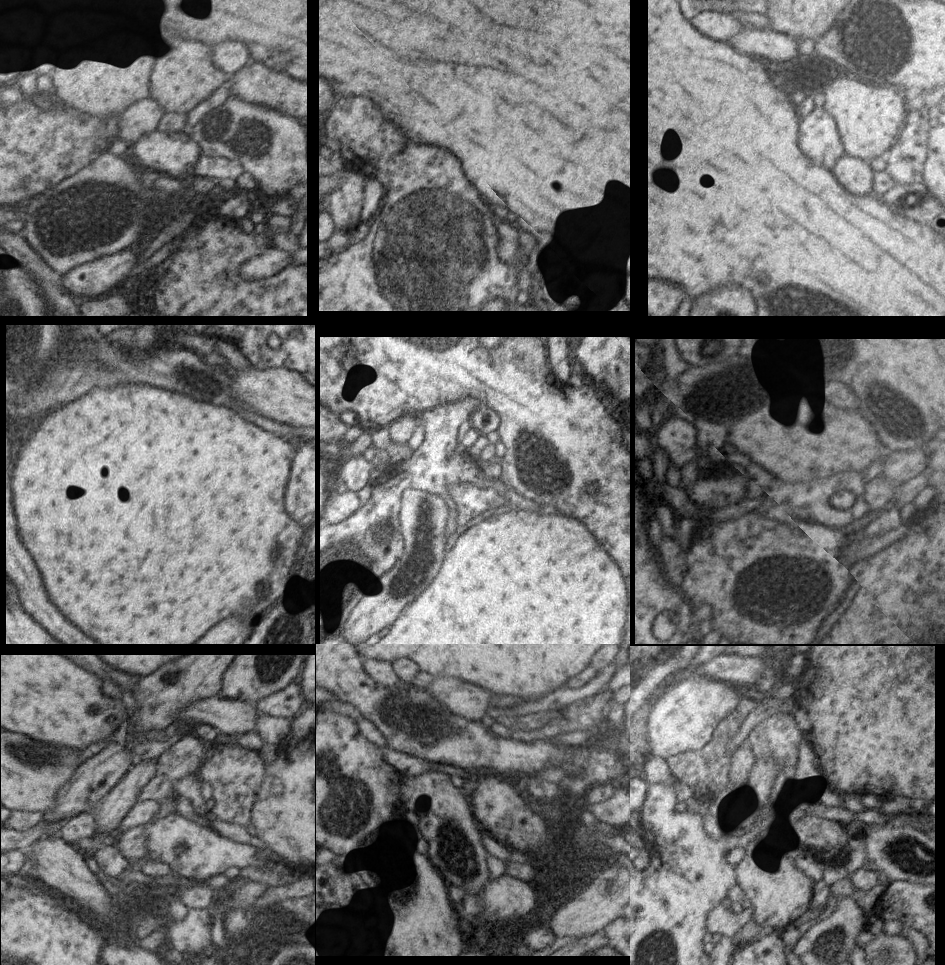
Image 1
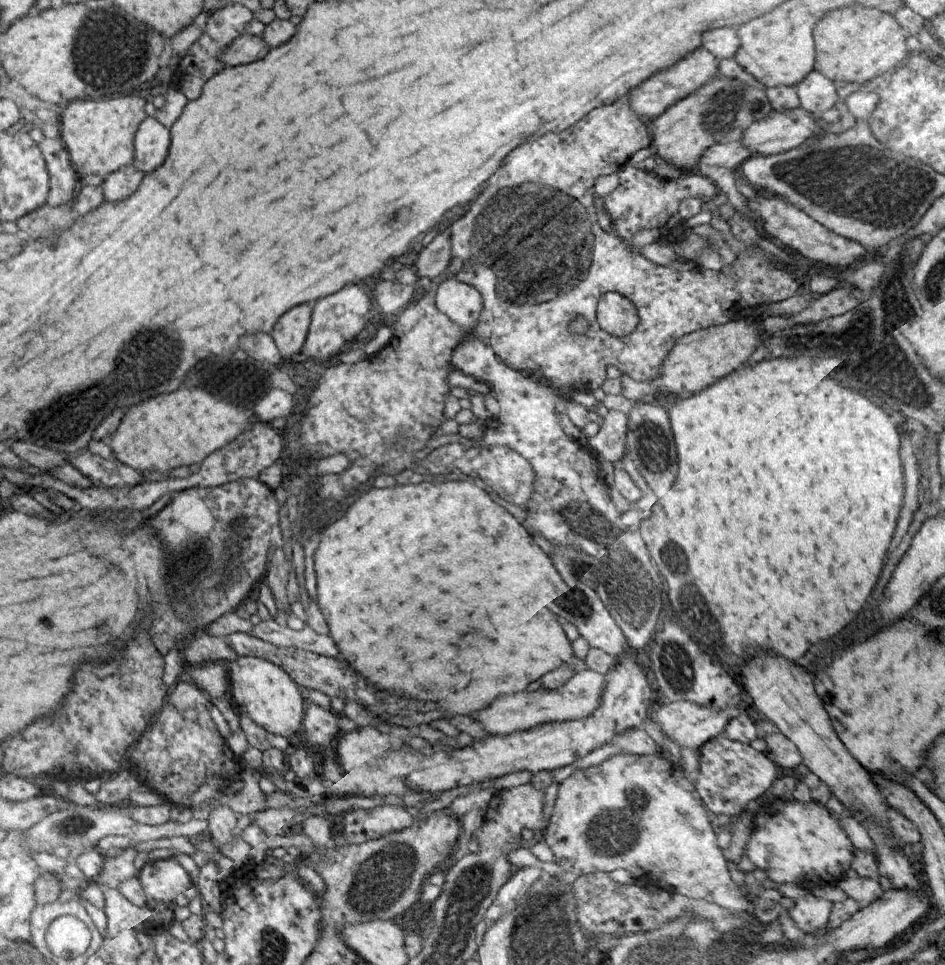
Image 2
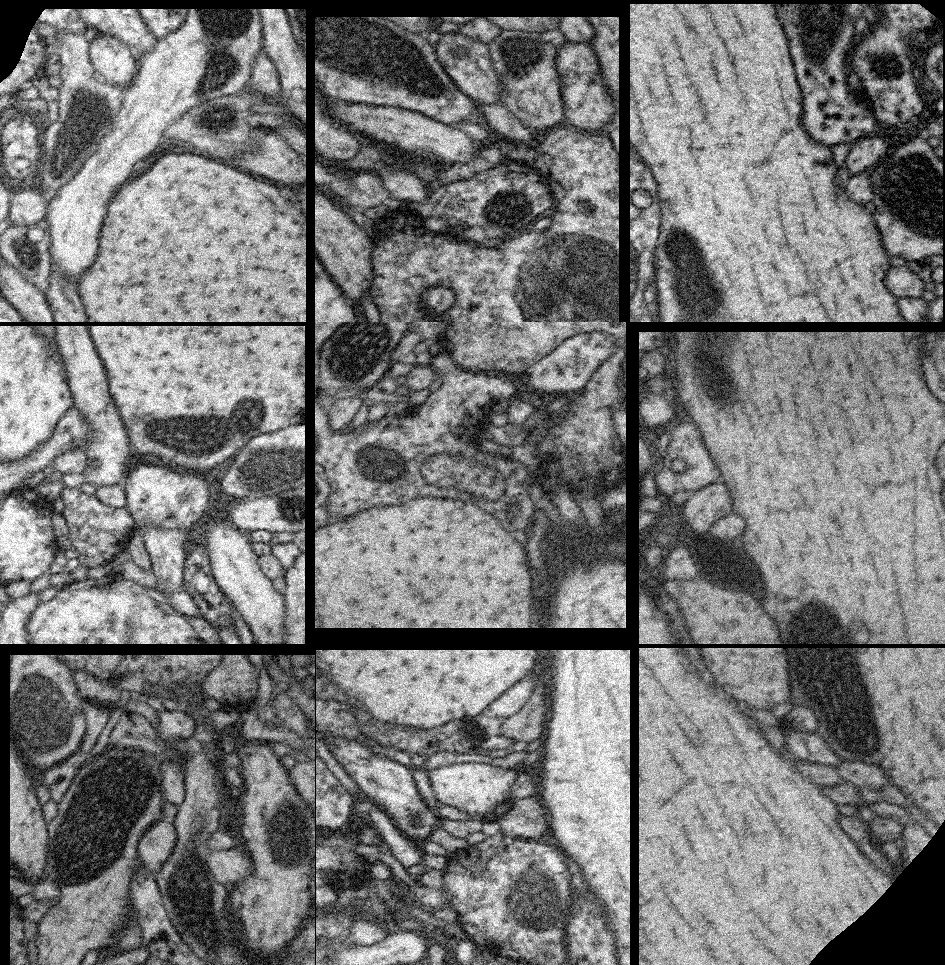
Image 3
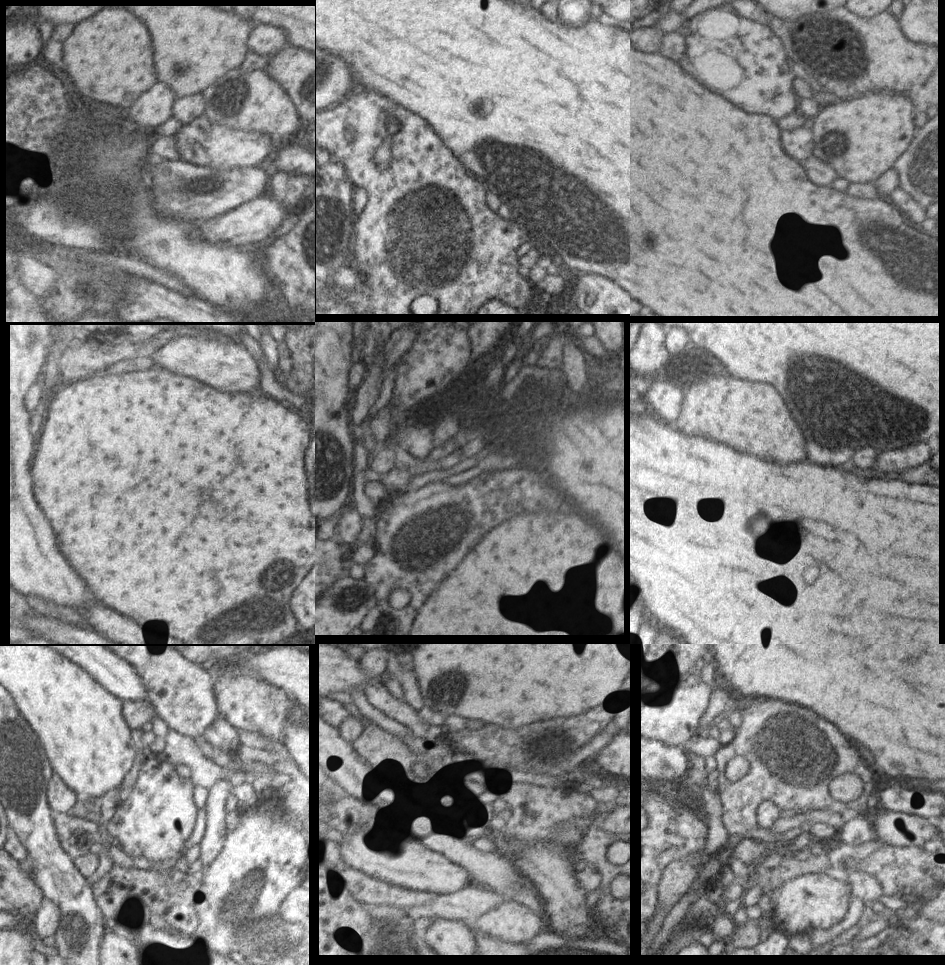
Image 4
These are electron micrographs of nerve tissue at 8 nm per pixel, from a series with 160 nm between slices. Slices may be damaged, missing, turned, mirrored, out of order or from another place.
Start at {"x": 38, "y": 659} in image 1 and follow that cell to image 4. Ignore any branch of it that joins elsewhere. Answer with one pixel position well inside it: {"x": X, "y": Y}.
{"x": 83, "y": 728}

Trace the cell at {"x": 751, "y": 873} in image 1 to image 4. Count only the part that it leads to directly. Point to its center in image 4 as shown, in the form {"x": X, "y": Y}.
{"x": 815, "y": 901}

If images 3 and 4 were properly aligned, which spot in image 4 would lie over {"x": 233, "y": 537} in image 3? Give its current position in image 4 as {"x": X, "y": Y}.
{"x": 340, "y": 655}

